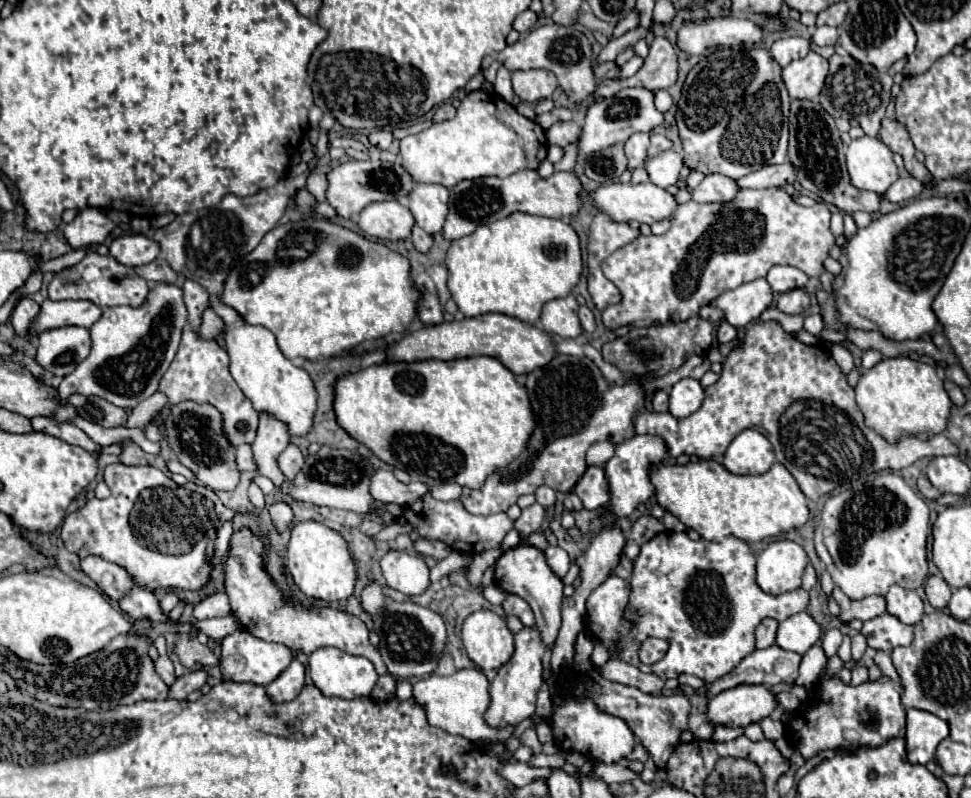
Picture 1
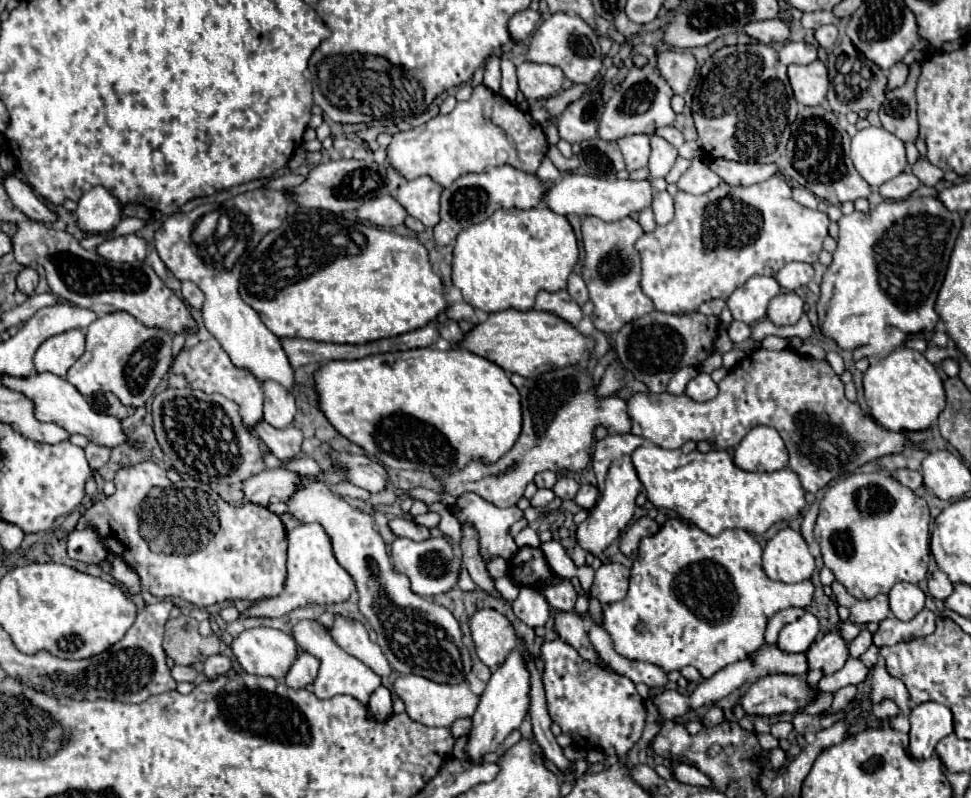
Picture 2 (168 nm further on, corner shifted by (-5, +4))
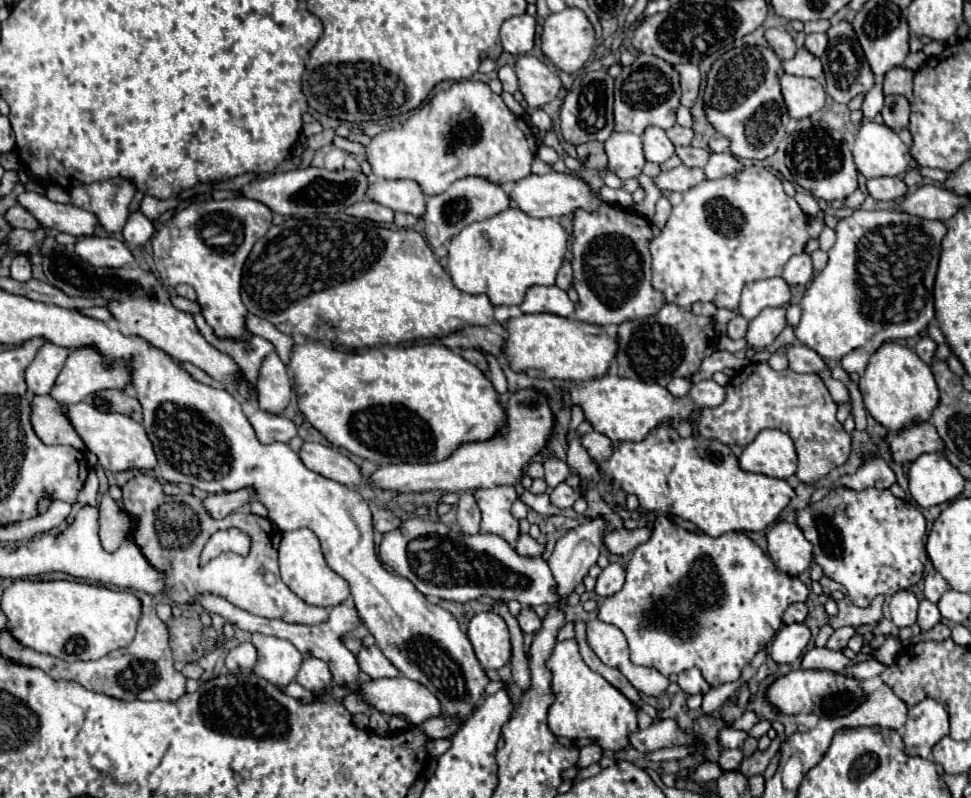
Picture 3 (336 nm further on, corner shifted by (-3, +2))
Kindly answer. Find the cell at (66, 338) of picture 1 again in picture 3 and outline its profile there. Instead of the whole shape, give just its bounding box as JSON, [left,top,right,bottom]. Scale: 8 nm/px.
[25,344,69,394]

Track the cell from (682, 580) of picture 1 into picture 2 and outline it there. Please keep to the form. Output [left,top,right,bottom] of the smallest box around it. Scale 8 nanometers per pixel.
[603,518,813,678]

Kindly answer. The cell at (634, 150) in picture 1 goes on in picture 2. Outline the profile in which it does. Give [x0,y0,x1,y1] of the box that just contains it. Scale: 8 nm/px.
[617,134,649,172]

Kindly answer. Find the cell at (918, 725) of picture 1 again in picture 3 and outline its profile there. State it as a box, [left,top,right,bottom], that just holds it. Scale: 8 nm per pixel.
[905,698,949,758]

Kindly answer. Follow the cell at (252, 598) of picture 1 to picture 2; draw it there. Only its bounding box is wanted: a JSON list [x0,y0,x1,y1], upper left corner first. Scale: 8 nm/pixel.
[329,618,393,676]

